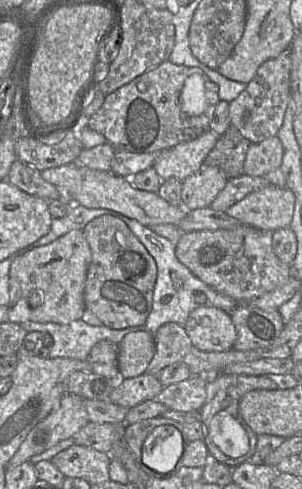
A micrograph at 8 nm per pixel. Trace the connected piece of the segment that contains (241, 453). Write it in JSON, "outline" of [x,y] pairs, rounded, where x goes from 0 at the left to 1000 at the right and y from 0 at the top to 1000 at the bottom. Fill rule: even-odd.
{"outline":[[[712,765],[689,771],[685,818],[662,838],[659,857],[675,871],[675,906],[692,922],[699,943],[785,955],[838,933],[854,890],[798,853],[791,822],[828,800],[911,796],[921,796],[917,787],[881,767]]]}

